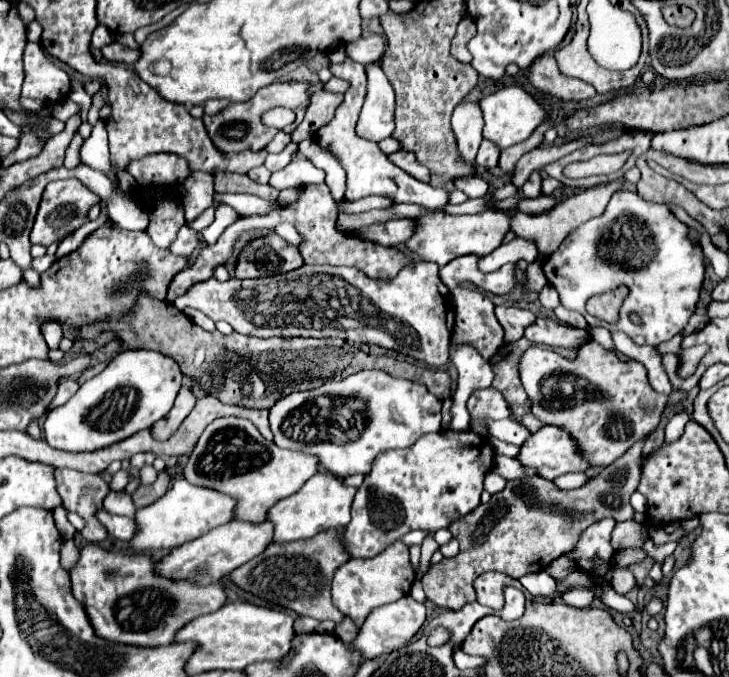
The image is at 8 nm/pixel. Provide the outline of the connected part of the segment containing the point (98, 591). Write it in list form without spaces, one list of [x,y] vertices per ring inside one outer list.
[[[98,544],[80,546],[78,554],[76,566],[68,572],[74,598],[84,604],[94,632],[112,642],[150,648],[170,644],[182,624],[216,612],[228,598],[222,582],[200,586],[190,580],[168,580],[160,576],[156,572],[158,562],[150,554],[110,552]]]

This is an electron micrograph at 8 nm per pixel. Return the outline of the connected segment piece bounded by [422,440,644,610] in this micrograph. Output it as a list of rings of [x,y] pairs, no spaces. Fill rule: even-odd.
[[[644,440],[636,442],[624,456],[606,466],[596,478],[578,490],[558,490],[544,478],[510,480],[506,488],[494,494],[488,504],[480,504],[468,516],[448,526],[460,542],[460,554],[434,564],[422,578],[426,598],[436,606],[458,610],[476,600],[472,584],[480,574],[494,570],[520,578],[528,572],[546,570],[552,560],[576,546],[580,532],[584,532],[588,524],[602,518],[614,518],[616,522],[632,520],[634,508],[630,506],[630,496],[640,484],[642,446]]]

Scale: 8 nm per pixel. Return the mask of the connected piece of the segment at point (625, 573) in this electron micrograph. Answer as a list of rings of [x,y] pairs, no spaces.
[[[619,567],[614,569],[610,583],[618,589],[632,589],[636,585],[636,580],[629,568]]]

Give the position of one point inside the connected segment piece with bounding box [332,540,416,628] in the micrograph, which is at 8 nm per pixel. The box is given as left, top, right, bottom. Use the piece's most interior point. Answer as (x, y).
(359, 586)

